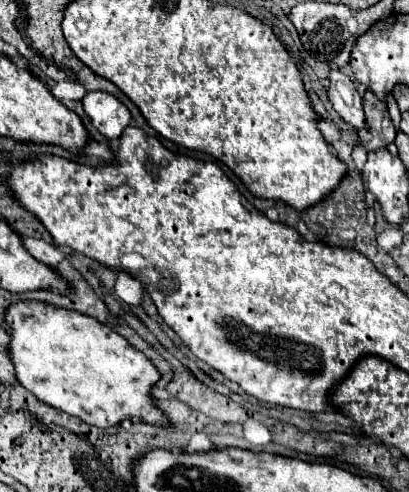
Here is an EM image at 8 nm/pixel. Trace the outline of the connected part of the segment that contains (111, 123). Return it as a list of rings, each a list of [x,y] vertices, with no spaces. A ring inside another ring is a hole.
[[[87,92],[83,98],[83,108],[93,126],[109,140],[117,140],[123,134],[123,128],[131,122],[127,106],[107,92]]]

